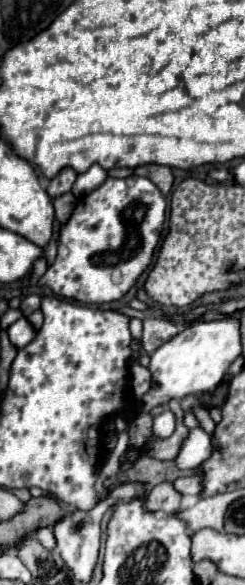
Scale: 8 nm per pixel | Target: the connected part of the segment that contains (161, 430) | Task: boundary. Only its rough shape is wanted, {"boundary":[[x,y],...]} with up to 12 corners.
{"boundary":[[165,409],[153,419],[153,435],[169,437],[175,431],[175,415]]}

